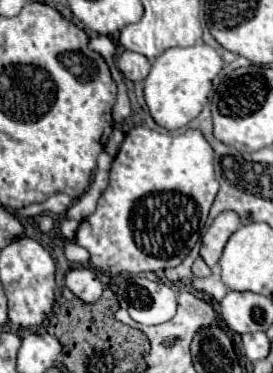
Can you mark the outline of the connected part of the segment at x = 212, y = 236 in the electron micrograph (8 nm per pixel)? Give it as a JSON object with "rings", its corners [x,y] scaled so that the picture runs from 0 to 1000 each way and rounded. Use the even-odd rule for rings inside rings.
{"rings":[[[832,563],[832,568],[810,568],[780,601],[766,606],[766,617],[751,622],[744,633],[744,660],[736,660],[736,692],[751,697],[751,708],[766,718],[788,718],[810,681],[817,681],[817,665],[832,654],[832,643],[846,638],[846,627],[883,606],[883,590],[861,568]]]}

